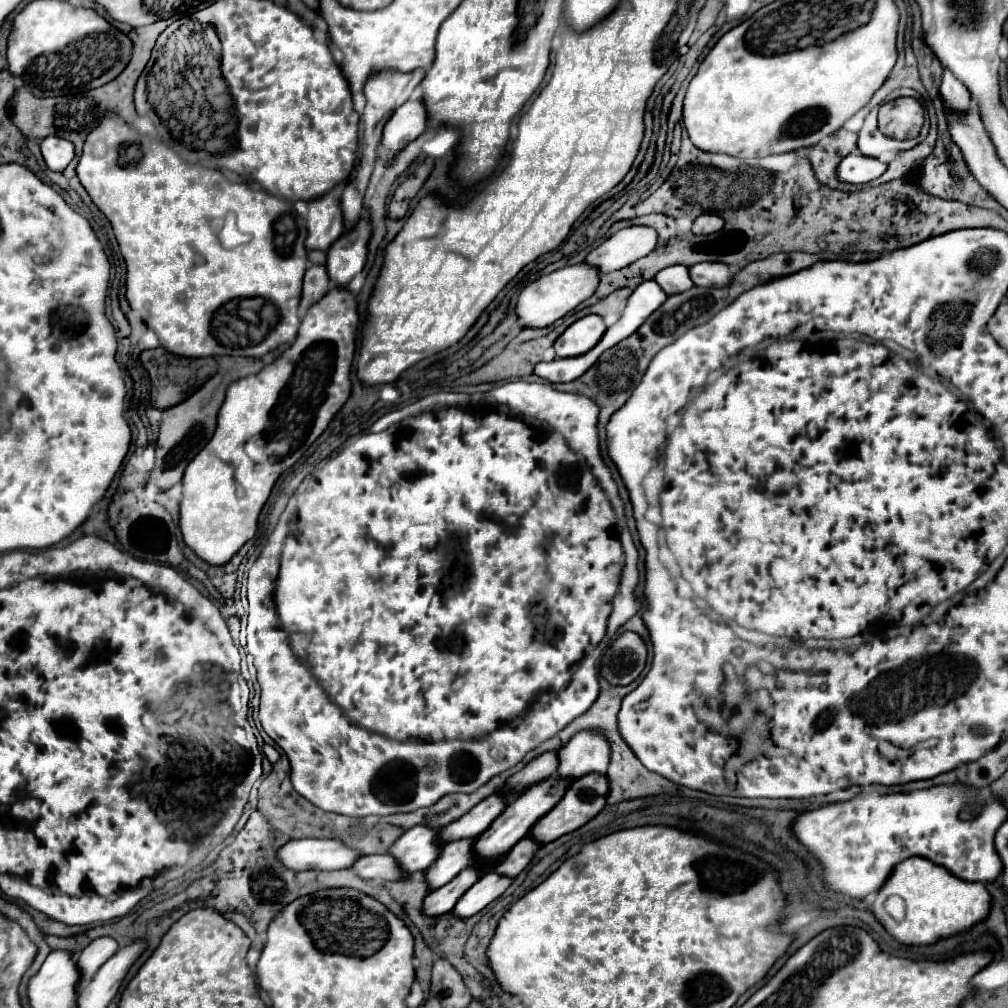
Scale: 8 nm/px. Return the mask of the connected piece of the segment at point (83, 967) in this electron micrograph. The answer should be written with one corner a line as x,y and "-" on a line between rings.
101,936
101,938
95,938
79,956
77,964
79,964
79,970
83,974
81,982
87,982
97,970
101,964
105,964
115,952
119,950
119,942
111,936

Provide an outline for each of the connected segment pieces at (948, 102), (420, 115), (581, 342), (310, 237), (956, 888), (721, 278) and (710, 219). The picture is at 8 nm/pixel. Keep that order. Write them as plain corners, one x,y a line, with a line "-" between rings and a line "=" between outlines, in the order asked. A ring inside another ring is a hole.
947,70
943,72
943,84
941,84
941,96
943,96
943,104
945,110
953,110
957,114
965,114
965,110
971,108
971,94
969,90
957,82
957,78
953,78
953,74
949,74
=
407,100
395,110
383,130
381,144
387,148
387,162
411,140
423,134
427,128
427,112
423,100
=
585,316
571,324
553,344
557,358
581,356
589,352
605,334
605,324
599,316
=
325,194
321,202
309,202
307,212
307,250
323,250
343,234
343,214
335,194
=
913,856
897,864
893,874
889,876
889,882
885,882
885,886
877,892
871,912
891,934
891,938
895,938
899,944
935,944
943,938
951,938
961,932
967,932
975,924
983,922
991,912
991,900
993,898
987,892
985,884
959,880
945,868
933,864
931,860
-
891,894
901,896
907,904
907,912
901,922
895,922
883,910
883,902
=
699,262
689,266
689,276
697,286
727,286
731,282
731,272
727,264
721,262
=
701,214
693,222
693,234
713,234
723,228
723,218
717,214

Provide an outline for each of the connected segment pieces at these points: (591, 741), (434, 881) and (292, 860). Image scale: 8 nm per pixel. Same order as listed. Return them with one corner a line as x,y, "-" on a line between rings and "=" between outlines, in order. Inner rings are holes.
597,730
575,734
559,750
559,766
555,778
581,778
591,772
607,774
609,742
=
457,840
447,842
441,846
437,862
425,870
423,878
429,886
429,890
437,890
451,882
461,870
465,870
473,862
473,840
=
289,840
277,850
277,860
295,872
301,870
341,870
351,868
359,858
355,850
349,850
337,840

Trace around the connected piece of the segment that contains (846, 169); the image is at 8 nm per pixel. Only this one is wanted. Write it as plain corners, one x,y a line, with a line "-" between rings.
855,152
855,154
849,154
843,158
843,162
837,168
837,174
839,174
839,180
843,180
843,182
867,184
867,182
879,178
885,170
887,170
885,162

